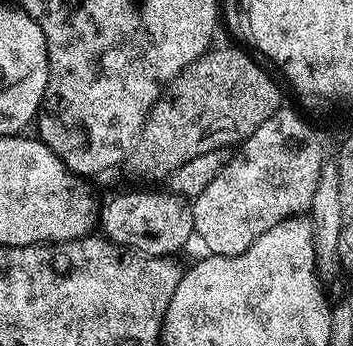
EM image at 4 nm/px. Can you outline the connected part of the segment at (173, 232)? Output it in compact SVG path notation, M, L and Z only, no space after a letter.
M125 192L104 201L99 212L99 228L105 239L123 248L132 248L145 256L172 257L190 239L194 239L193 213L190 205L178 193Z

